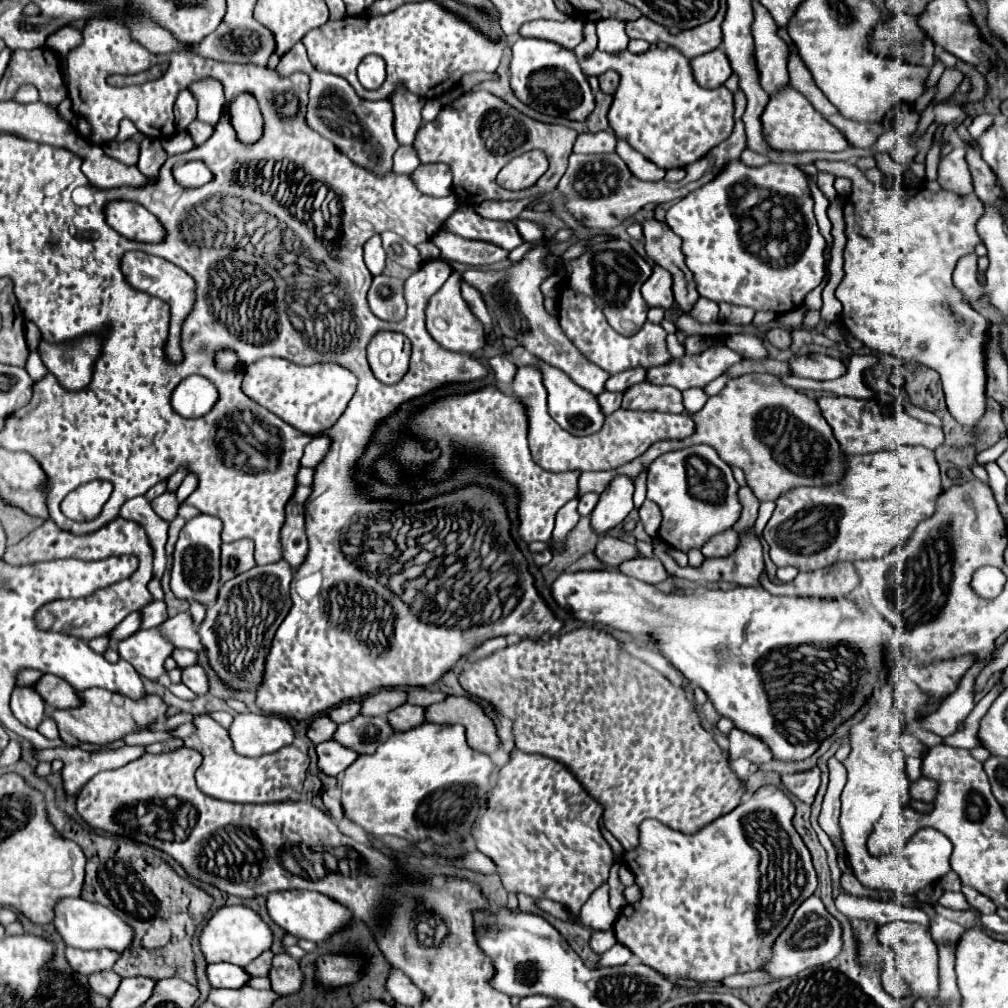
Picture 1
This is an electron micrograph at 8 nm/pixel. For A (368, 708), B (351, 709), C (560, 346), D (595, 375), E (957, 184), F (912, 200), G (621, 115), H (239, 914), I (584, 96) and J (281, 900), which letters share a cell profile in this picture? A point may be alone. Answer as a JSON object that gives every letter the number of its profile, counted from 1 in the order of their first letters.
{"A":1,"B":2,"C":3,"D":3,"E":4,"F":5,"G":6,"H":7,"I":8,"J":9}

